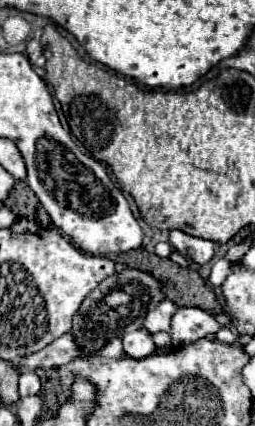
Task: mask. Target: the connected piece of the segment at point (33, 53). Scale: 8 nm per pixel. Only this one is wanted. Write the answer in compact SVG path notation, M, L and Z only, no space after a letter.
M29 40L27 42L27 58L31 60L33 66L45 66L45 56L43 56L43 48L37 40Z

